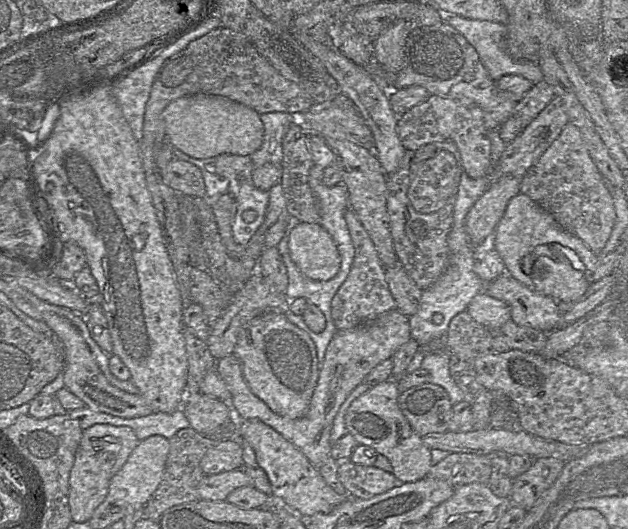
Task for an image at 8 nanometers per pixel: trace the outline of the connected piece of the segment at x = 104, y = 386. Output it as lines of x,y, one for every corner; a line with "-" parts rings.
45,314
44,323
53,331
64,349
64,387
83,401
86,407
121,418
134,418
154,413
153,408
140,394
125,392
108,382
80,332
66,317

